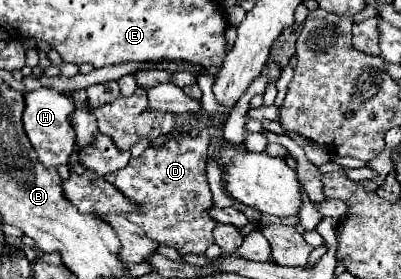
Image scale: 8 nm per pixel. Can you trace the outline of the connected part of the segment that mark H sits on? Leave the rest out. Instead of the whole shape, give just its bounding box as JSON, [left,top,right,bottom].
[23,90,75,168]

